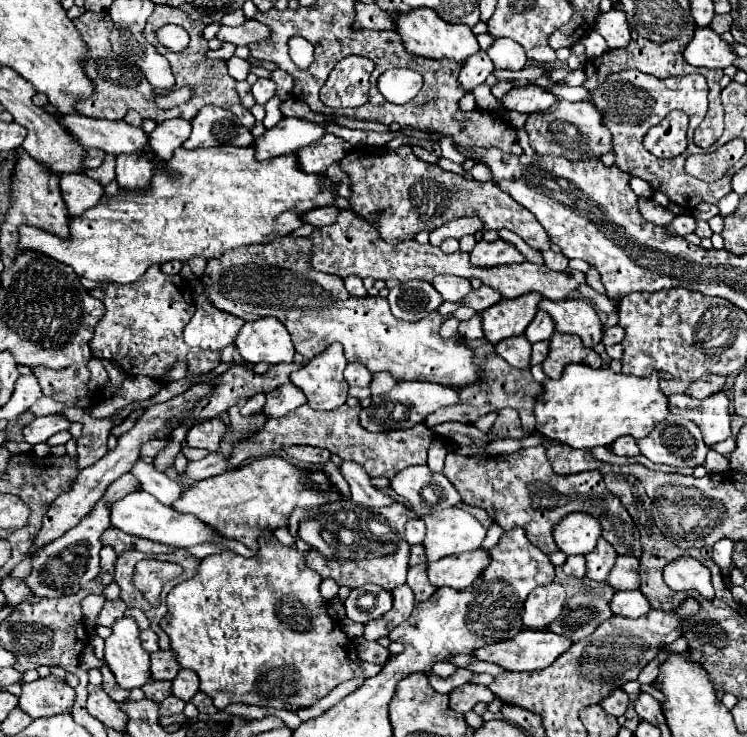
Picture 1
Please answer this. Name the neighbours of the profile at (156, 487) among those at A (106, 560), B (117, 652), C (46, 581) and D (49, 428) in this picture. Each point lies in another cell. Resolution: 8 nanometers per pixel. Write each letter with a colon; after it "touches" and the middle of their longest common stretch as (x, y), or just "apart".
A: apart
B: apart
C: touches (136, 479)
D: apart

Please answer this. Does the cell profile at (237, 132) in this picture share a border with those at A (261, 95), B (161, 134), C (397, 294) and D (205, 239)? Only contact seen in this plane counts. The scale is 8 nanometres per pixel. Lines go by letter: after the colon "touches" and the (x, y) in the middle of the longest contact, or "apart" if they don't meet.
A: apart
B: touches (189, 135)
C: apart
D: touches (217, 146)

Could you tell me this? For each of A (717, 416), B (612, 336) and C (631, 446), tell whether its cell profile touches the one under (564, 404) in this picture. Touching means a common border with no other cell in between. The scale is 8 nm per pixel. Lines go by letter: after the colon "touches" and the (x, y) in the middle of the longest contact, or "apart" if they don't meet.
A: touches (669, 407)
B: apart
C: touches (620, 438)

